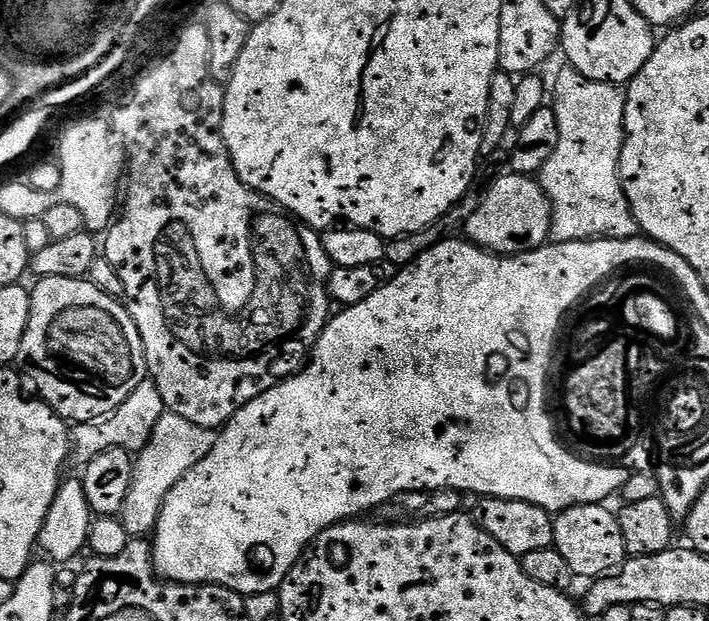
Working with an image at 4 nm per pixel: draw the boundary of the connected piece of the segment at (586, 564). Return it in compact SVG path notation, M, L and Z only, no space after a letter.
M576 504L559 513L554 520L554 546L558 554L570 562L570 570L574 570L578 578L609 575L617 571L626 559L620 517L604 504Z

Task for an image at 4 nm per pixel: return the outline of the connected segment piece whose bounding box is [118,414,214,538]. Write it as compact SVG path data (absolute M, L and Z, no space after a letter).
M165 414L154 426L145 448L135 457L136 469L132 475L130 494L126 494L126 502L118 517L129 537L144 538L155 529L170 490L174 490L176 483L193 466L202 462L206 454L210 454L213 439L213 433L209 429L194 426L194 422L186 422L186 418L171 414Z

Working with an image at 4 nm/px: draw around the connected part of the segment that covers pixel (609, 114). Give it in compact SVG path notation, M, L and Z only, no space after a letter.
M571 66L556 76L556 93L551 93L550 107L558 118L558 146L542 166L538 179L542 190L552 203L552 234L555 243L579 240L625 240L637 235L636 219L628 205L620 181L620 155L624 145L624 97L617 85L586 78Z

